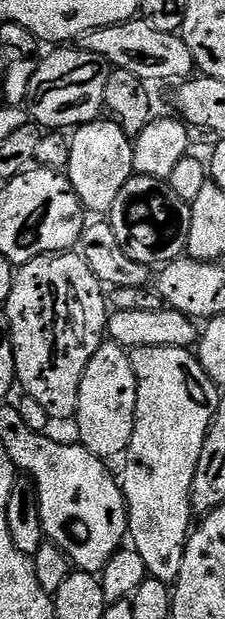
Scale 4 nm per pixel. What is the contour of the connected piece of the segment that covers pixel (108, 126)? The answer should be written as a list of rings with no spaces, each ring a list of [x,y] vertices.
[[[98,119],[78,125],[72,130],[73,142],[69,145],[69,169],[67,176],[77,192],[77,198],[93,215],[108,214],[115,203],[123,183],[135,176],[133,171],[133,142],[128,133],[112,119]]]

